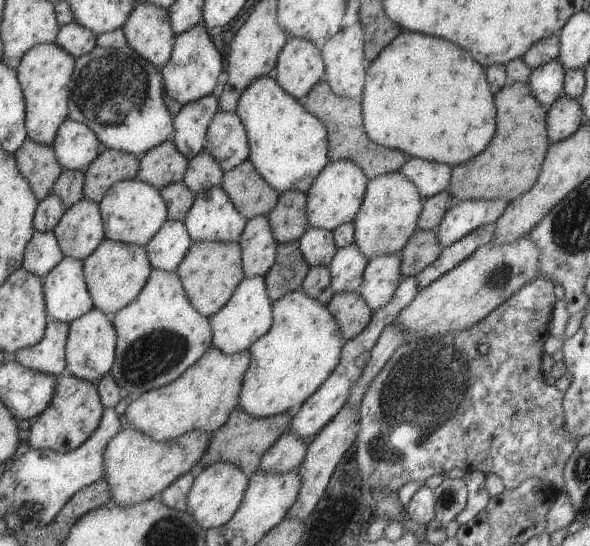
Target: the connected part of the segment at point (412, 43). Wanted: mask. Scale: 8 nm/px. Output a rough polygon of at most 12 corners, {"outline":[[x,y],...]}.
{"outline":[[400,32],[359,100],[373,143],[466,162],[494,134],[484,70]]}

